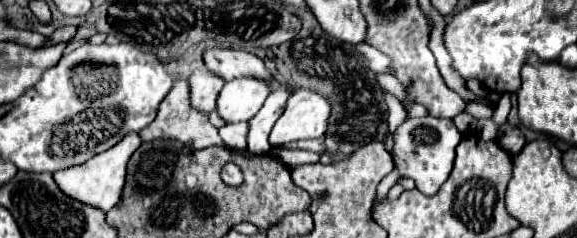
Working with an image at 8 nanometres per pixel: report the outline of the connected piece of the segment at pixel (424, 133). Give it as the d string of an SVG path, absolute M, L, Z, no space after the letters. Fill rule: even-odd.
M423 117L423 119L407 119L395 133L395 165L399 167L403 177L409 177L417 183L417 189L423 195L433 195L445 183L453 169L455 147L461 141L461 133L453 125L451 119L439 117Z

